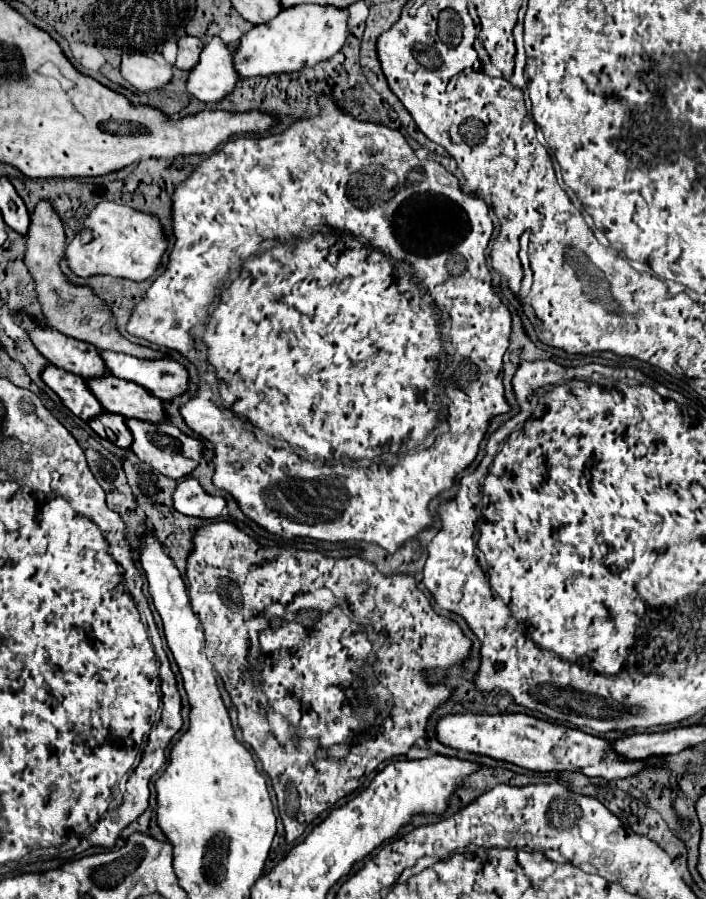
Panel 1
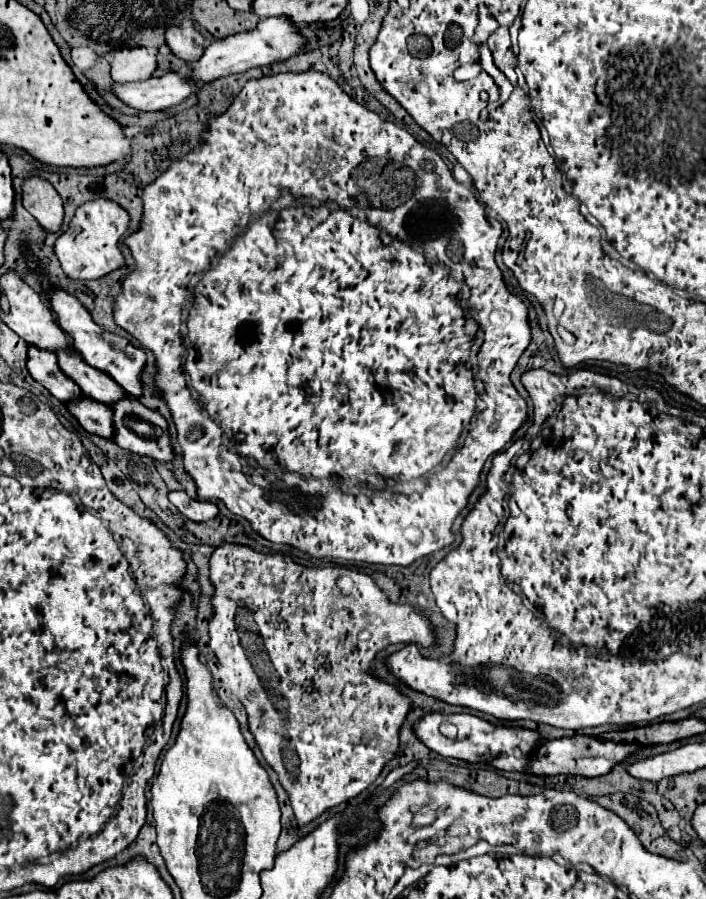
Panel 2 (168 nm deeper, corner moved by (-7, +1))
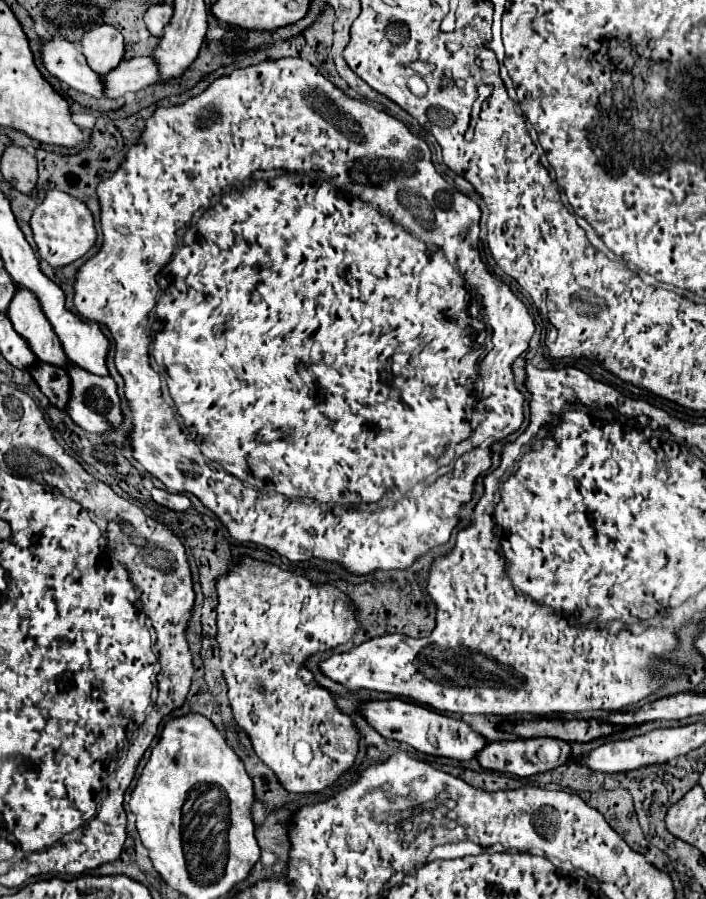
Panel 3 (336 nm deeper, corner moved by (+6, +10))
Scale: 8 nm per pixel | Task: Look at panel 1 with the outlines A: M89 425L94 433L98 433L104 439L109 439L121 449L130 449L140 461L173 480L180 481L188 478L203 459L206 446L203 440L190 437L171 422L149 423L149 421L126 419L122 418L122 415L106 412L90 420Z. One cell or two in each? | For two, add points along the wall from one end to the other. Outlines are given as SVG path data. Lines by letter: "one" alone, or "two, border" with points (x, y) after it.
A: two, border (126, 419), (125, 422), (132, 435), (131, 449)

